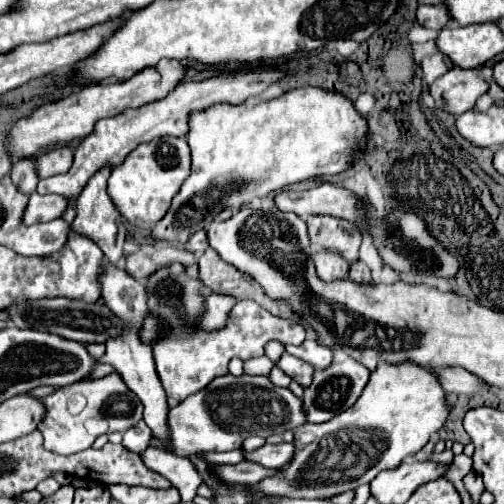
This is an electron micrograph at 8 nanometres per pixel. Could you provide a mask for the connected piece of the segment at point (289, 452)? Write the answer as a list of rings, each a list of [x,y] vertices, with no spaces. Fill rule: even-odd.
[[[285,441],[279,445],[265,443],[263,447],[259,447],[255,451],[245,451],[245,449],[241,449],[241,451],[245,455],[245,461],[259,463],[259,465],[271,467],[271,469],[283,467],[285,463],[289,463],[293,459],[293,443],[285,443]]]

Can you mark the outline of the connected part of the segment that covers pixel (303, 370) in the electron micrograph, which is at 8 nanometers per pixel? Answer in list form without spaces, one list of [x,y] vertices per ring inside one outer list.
[[[283,353],[277,361],[277,367],[285,371],[293,381],[297,381],[301,387],[309,387],[313,381],[313,367],[289,353]]]

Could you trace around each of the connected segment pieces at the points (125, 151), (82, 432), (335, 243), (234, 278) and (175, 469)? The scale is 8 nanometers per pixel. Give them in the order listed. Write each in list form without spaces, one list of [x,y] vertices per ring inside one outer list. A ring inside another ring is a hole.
[[[241,69],[241,71],[235,71],[235,73],[221,73],[221,75],[205,79],[205,81],[181,83],[167,97],[163,97],[155,103],[147,103],[139,109],[129,109],[129,111],[123,111],[115,117],[101,119],[101,121],[97,121],[93,133],[89,137],[85,137],[85,141],[81,141],[81,145],[77,147],[73,167],[63,175],[53,175],[49,179],[39,181],[37,193],[41,193],[41,195],[47,195],[47,193],[63,195],[69,201],[69,205],[67,205],[65,213],[61,215],[61,219],[71,223],[75,219],[75,199],[79,197],[79,193],[83,191],[87,181],[97,171],[101,171],[103,167],[121,165],[125,161],[125,157],[129,155],[129,151],[133,151],[137,145],[141,145],[145,141],[153,141],[157,137],[165,137],[165,135],[185,137],[189,133],[189,115],[193,111],[205,111],[205,109],[209,109],[211,105],[217,105],[217,103],[239,105],[247,97],[263,93],[269,85],[279,81],[283,75],[285,75],[283,71],[273,71],[273,69],[263,69],[263,71]]]
[[[113,373],[101,379],[85,379],[69,387],[57,387],[51,395],[43,397],[45,417],[37,425],[45,439],[45,449],[57,455],[71,455],[89,449],[99,435],[105,433],[125,433],[143,419],[143,407],[137,395],[125,387],[121,375]]]
[[[311,215],[307,219],[307,229],[311,245],[317,251],[337,251],[347,263],[359,261],[361,233],[355,223],[331,215]]]
[[[211,247],[199,257],[197,265],[199,265],[201,283],[207,285],[213,293],[231,295],[237,301],[251,299],[251,301],[259,303],[263,309],[267,309],[271,315],[301,323],[301,319],[297,319],[297,315],[293,315],[293,311],[289,311],[289,303],[281,303],[281,301],[269,299],[265,295],[265,291],[261,291],[259,283],[251,275],[245,275],[237,267],[225,263],[217,255],[217,251],[213,251]]]
[[[148,447],[141,455],[141,459],[147,467],[151,467],[151,471],[164,476],[178,489],[182,502],[193,501],[197,488],[203,481],[188,458],[177,457],[168,451]]]

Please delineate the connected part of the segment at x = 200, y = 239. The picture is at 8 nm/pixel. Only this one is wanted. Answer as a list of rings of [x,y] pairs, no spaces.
[[[197,231],[197,233],[185,243],[185,249],[191,251],[191,253],[195,253],[197,257],[199,257],[207,247],[209,247],[209,243],[207,243],[207,233],[205,233],[205,231]]]

